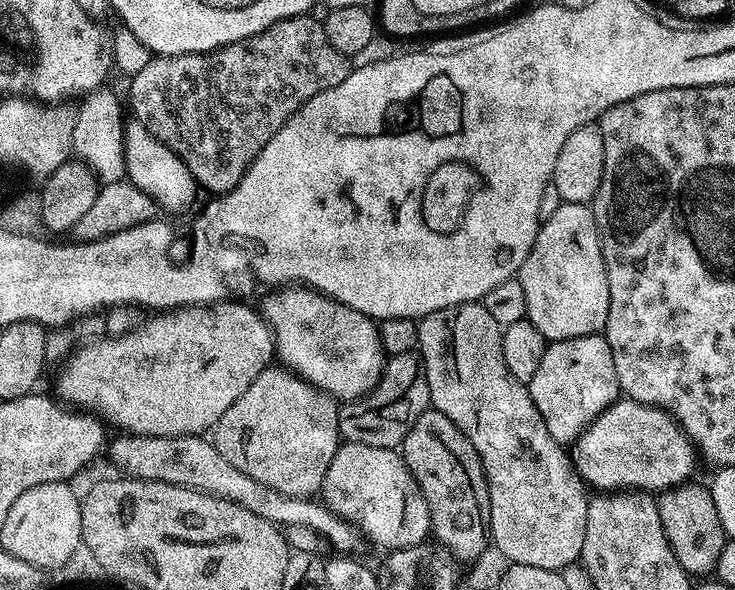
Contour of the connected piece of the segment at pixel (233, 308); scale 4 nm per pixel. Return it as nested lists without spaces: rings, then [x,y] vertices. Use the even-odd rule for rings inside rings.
[[[216,302],[211,306],[164,310],[149,315],[141,328],[130,330],[130,334],[96,338],[77,348],[59,365],[55,395],[65,405],[95,414],[124,434],[204,436],[215,429],[222,414],[242,398],[246,386],[250,386],[250,382],[254,382],[254,378],[258,378],[273,360],[274,341],[268,323],[248,304]]]

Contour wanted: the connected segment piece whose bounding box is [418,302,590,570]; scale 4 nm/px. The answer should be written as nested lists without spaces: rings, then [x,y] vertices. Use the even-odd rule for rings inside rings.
[[[480,302],[455,304],[452,308],[443,308],[437,312],[432,312],[423,317],[418,324],[418,355],[424,365],[426,382],[430,386],[431,407],[437,412],[446,414],[446,418],[450,418],[450,422],[454,422],[454,426],[458,426],[458,430],[462,430],[462,434],[466,434],[470,446],[474,446],[474,450],[484,467],[484,481],[488,484],[487,525],[490,529],[490,540],[494,548],[496,544],[497,550],[505,556],[505,561],[522,566],[542,566],[543,568],[564,570],[567,564],[577,563],[580,560],[580,551],[584,545],[586,510],[590,496],[589,493],[584,493],[586,491],[585,482],[580,477],[579,470],[576,469],[569,449],[554,438],[550,438],[550,430],[546,430],[546,422],[542,422],[542,414],[538,414],[538,406],[534,406],[534,398],[530,398],[528,385],[518,382],[518,378],[514,378],[510,374],[510,370],[506,370],[506,362],[502,358],[502,329],[500,324],[494,322],[494,318],[490,318],[490,313]]]

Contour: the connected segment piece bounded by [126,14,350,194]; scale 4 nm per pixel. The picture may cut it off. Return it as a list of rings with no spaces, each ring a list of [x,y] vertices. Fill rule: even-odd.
[[[305,14],[274,22],[274,26],[270,26],[250,38],[230,42],[226,46],[215,48],[213,52],[183,52],[173,56],[153,55],[152,60],[146,62],[146,67],[138,70],[138,74],[131,77],[126,100],[130,105],[130,112],[134,119],[142,122],[142,126],[146,126],[146,130],[151,136],[158,138],[158,142],[162,142],[179,160],[183,160],[185,166],[190,170],[190,174],[195,178],[197,185],[203,191],[205,188],[206,191],[212,192],[208,194],[223,194],[235,190],[238,182],[242,182],[246,170],[258,158],[258,154],[262,154],[266,142],[270,142],[270,138],[274,138],[274,134],[278,134],[278,130],[282,130],[282,126],[286,126],[288,119],[298,112],[303,104],[310,102],[310,98],[338,86],[338,82],[346,82],[349,71],[349,57],[343,56],[338,50],[334,50],[334,46],[330,46],[330,38],[326,38],[323,23],[315,20],[311,14]]]

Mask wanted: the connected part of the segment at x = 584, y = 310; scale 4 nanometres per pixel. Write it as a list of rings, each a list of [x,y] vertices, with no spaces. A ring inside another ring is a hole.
[[[562,202],[551,218],[543,220],[536,232],[534,246],[522,262],[518,278],[522,282],[522,290],[526,293],[526,310],[528,311],[526,318],[531,324],[538,326],[545,341],[603,333],[610,310],[610,282],[604,265],[596,215],[588,204]]]

